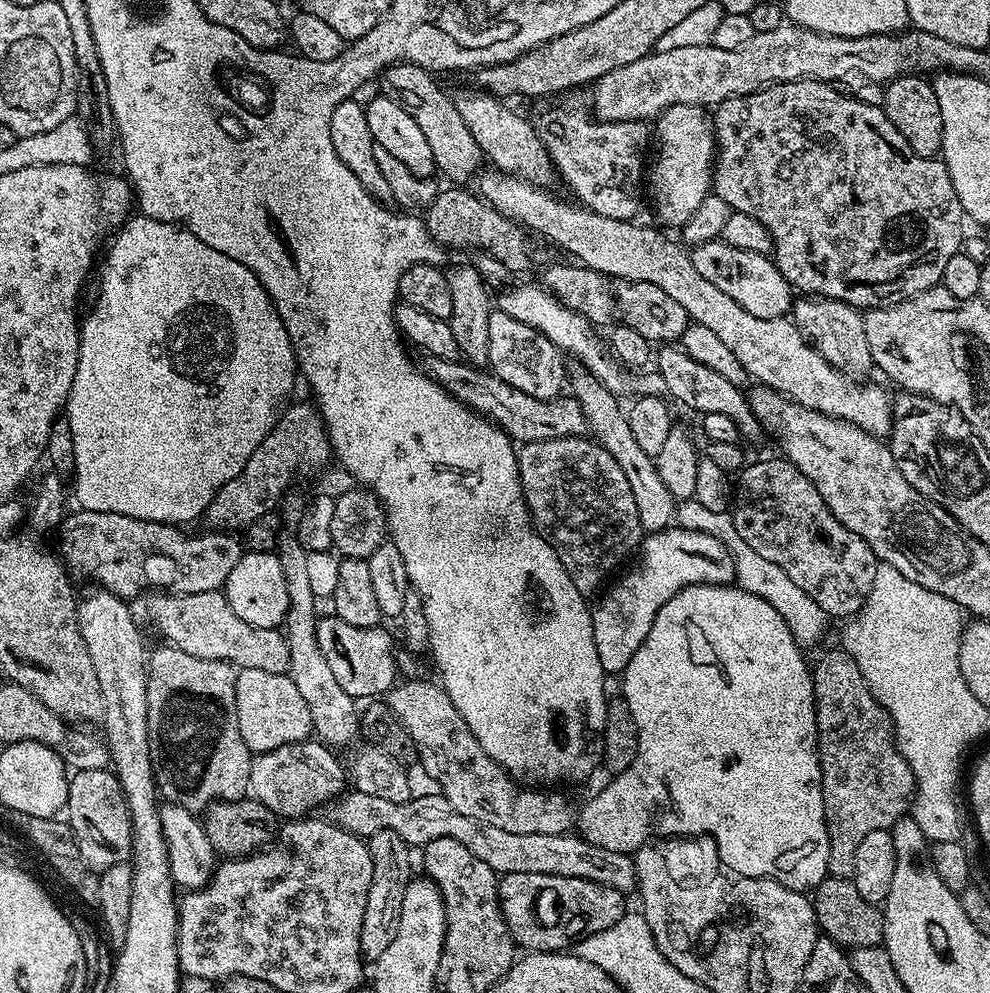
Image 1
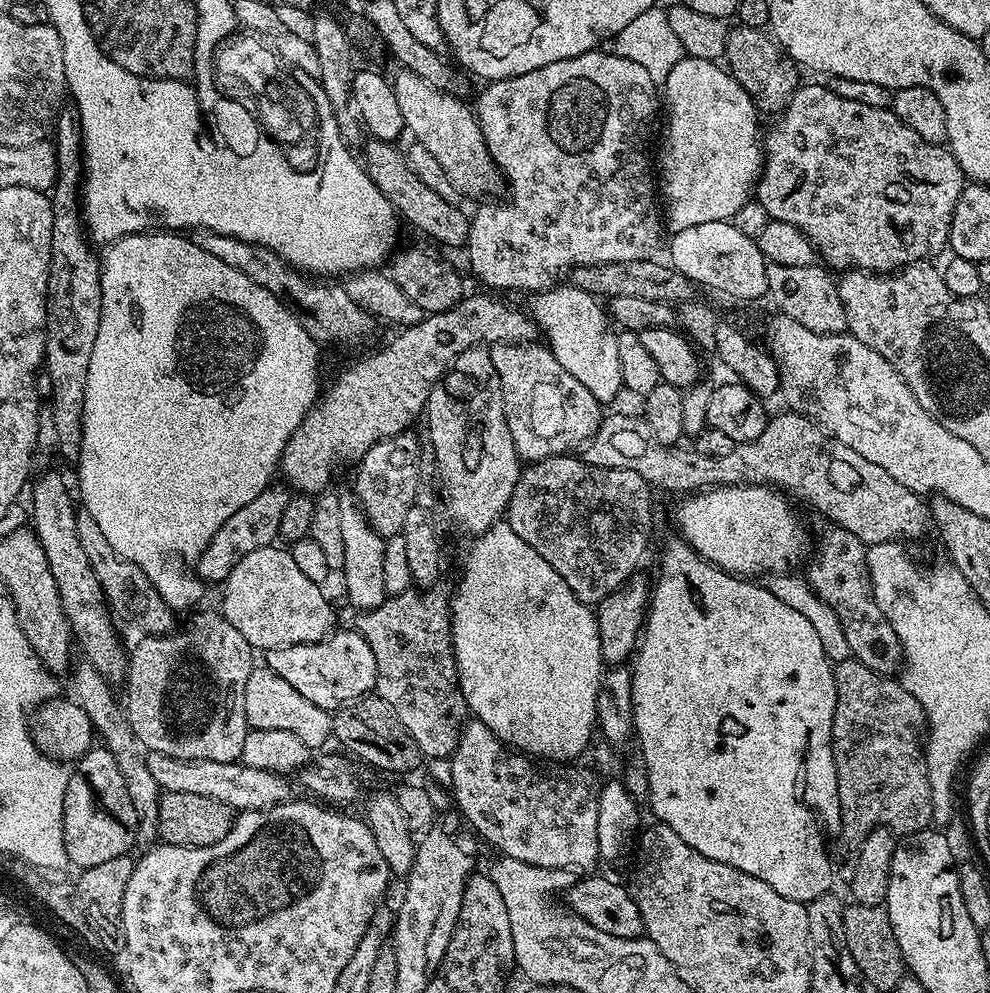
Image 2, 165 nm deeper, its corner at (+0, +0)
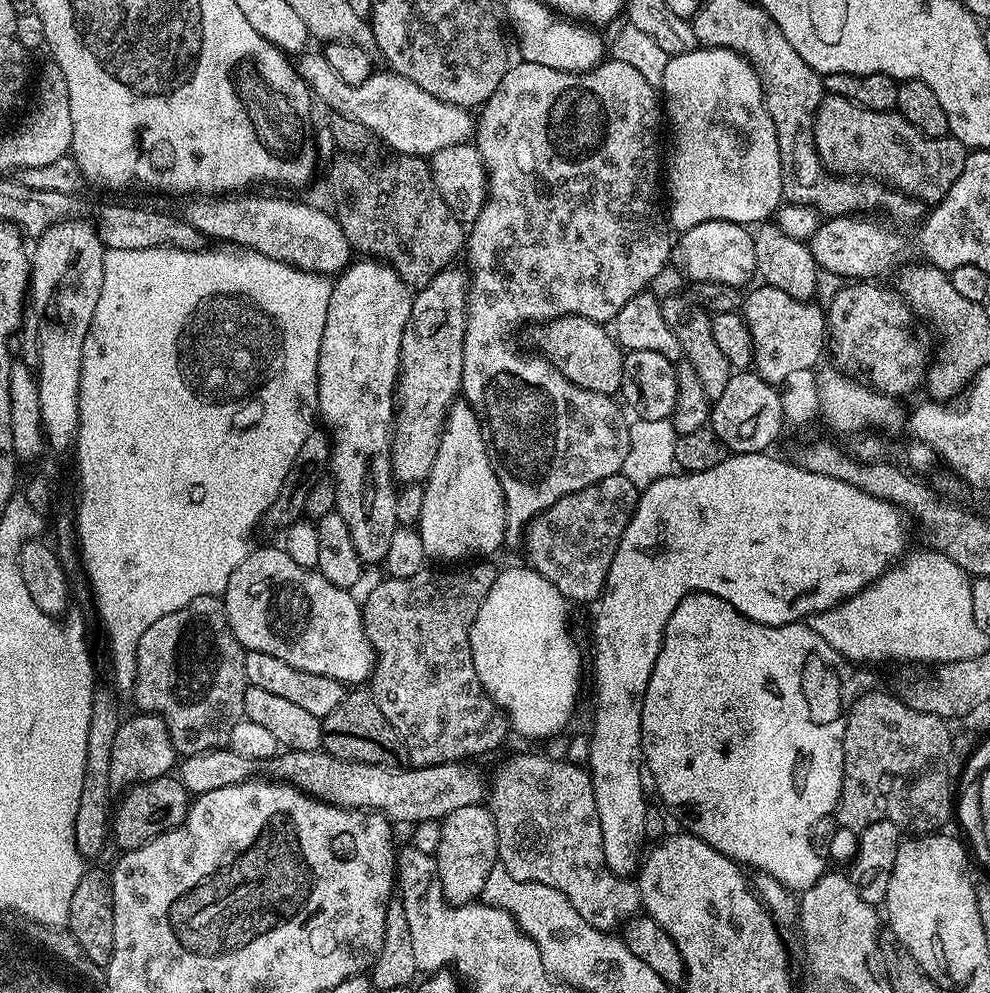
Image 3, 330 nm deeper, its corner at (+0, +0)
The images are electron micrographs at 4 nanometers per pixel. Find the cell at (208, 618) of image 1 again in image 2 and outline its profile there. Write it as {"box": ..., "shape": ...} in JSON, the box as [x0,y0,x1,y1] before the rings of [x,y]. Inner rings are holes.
{"box":[75,506,175,635],"shape":[[[83,506],[76,509],[75,526],[78,531],[78,542],[81,543],[86,558],[90,560],[90,566],[102,586],[105,600],[108,601],[109,609],[113,615],[119,621],[121,619],[132,626],[136,626],[145,635],[167,635],[175,627],[175,613],[158,594],[142,568],[118,555],[110,546],[110,542],[103,537],[98,522],[91,517],[90,512]]]}

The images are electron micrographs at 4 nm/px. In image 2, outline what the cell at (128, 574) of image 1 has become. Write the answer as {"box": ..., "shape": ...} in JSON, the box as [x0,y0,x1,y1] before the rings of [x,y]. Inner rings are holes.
{"box":[194,486,290,585],"shape":[[[270,486],[262,494],[258,494],[254,502],[242,506],[238,514],[230,514],[230,518],[222,522],[218,534],[214,534],[214,538],[208,543],[199,560],[195,561],[194,572],[201,581],[209,585],[210,583],[219,585],[228,579],[230,570],[234,570],[234,566],[238,566],[238,562],[242,562],[246,554],[254,554],[254,550],[262,550],[277,543],[280,535],[278,525],[282,522],[282,513],[286,510],[290,492],[287,487],[276,487]]]}

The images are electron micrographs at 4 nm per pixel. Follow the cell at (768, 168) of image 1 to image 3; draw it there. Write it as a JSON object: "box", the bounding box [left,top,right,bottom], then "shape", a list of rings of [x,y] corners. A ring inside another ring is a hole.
{"box":[812,95,969,205],"shape":[[[825,95],[812,128],[816,153],[829,173],[883,181],[888,187],[935,205],[958,182],[969,149],[952,135],[922,134],[899,112],[866,110],[846,98]]]}

